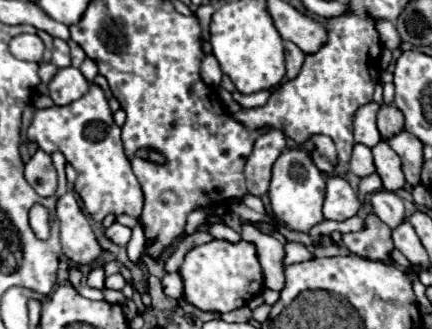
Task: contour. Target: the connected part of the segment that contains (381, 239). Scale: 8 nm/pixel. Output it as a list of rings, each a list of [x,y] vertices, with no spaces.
[[[369,215],[367,227],[357,233],[345,233],[343,235],[343,245],[361,257],[373,259],[373,261],[389,261],[389,253],[393,249],[391,243],[391,229],[377,217]]]

